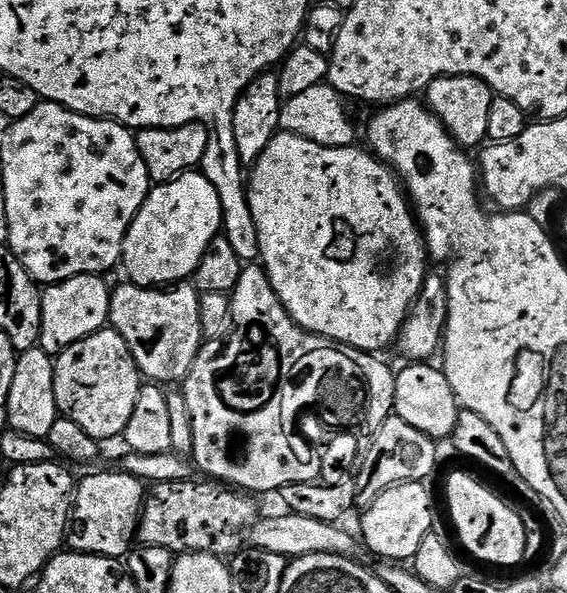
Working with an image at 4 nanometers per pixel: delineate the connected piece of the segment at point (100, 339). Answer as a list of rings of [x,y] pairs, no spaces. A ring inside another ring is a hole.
[[[103,329],[76,341],[76,345],[64,349],[54,359],[54,392],[59,412],[76,421],[88,437],[99,441],[125,436],[142,386],[142,372],[124,337],[113,329]]]

